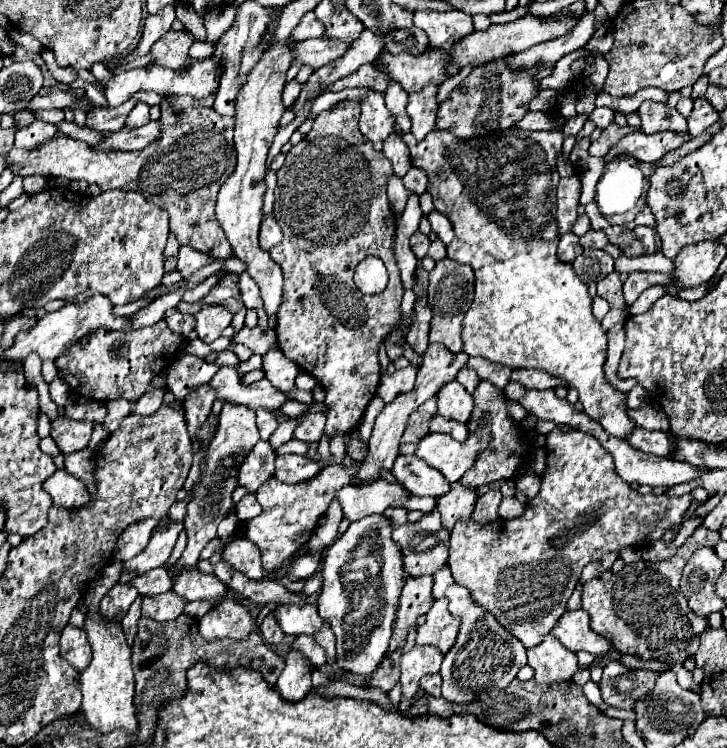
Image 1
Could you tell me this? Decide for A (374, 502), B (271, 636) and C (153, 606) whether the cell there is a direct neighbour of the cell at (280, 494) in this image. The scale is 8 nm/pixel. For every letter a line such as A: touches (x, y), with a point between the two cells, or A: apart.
A: touches (340, 489)
B: apart
C: apart

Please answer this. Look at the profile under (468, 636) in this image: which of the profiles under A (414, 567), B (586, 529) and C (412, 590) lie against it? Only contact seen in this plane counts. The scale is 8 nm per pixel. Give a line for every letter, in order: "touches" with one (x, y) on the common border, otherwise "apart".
A: touches (439, 569)
B: touches (485, 608)
C: touches (432, 588)

